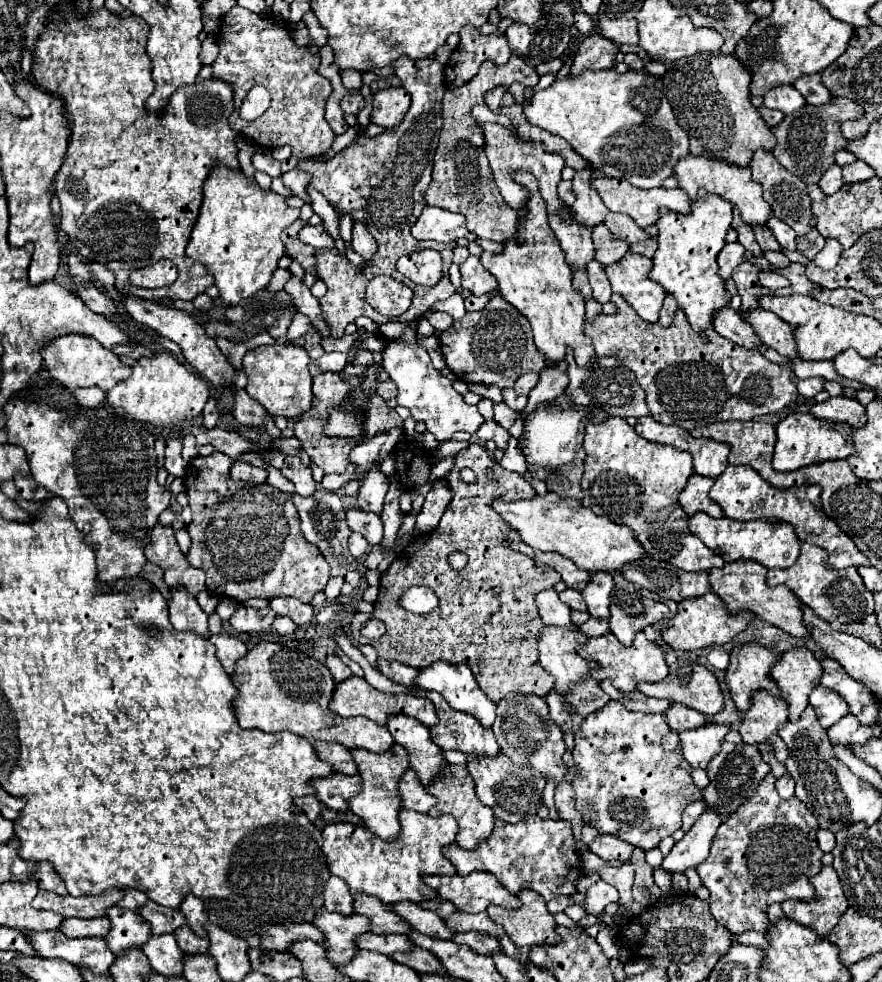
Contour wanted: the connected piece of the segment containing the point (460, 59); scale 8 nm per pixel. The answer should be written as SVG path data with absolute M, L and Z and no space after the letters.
M464 26L460 34L460 44L452 52L444 74L456 74L446 80L448 88L466 84L480 68L484 60L494 60L496 64L506 64L512 50L508 50L508 38L504 34L480 34L474 26Z

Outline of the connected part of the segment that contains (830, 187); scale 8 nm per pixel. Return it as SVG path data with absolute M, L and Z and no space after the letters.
M832 164L832 166L824 172L824 176L820 178L818 186L820 186L820 190L822 190L826 196L830 196L830 194L834 194L836 190L840 190L840 186L842 186L842 168L836 166L836 164Z

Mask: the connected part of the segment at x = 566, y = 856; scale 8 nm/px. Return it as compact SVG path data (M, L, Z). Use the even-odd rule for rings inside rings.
M524 818L516 824L496 820L492 834L480 842L478 850L460 850L460 846L444 846L444 856L456 866L460 876L466 876L474 870L490 872L498 882L512 894L518 894L524 888L536 890L546 902L556 896L572 896L576 892L580 870L580 856L574 850L572 826L564 820L552 818Z

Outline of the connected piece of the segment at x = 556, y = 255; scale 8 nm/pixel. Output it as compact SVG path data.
M512 172L512 178L528 190L526 216L516 220L516 234L504 242L500 254L482 252L482 266L498 280L498 292L528 318L534 342L552 364L564 364L566 346L572 346L578 366L586 366L594 358L590 338L584 334L584 298L572 286L572 268L564 260L564 252L548 226L546 202L540 196L538 182L530 172Z

